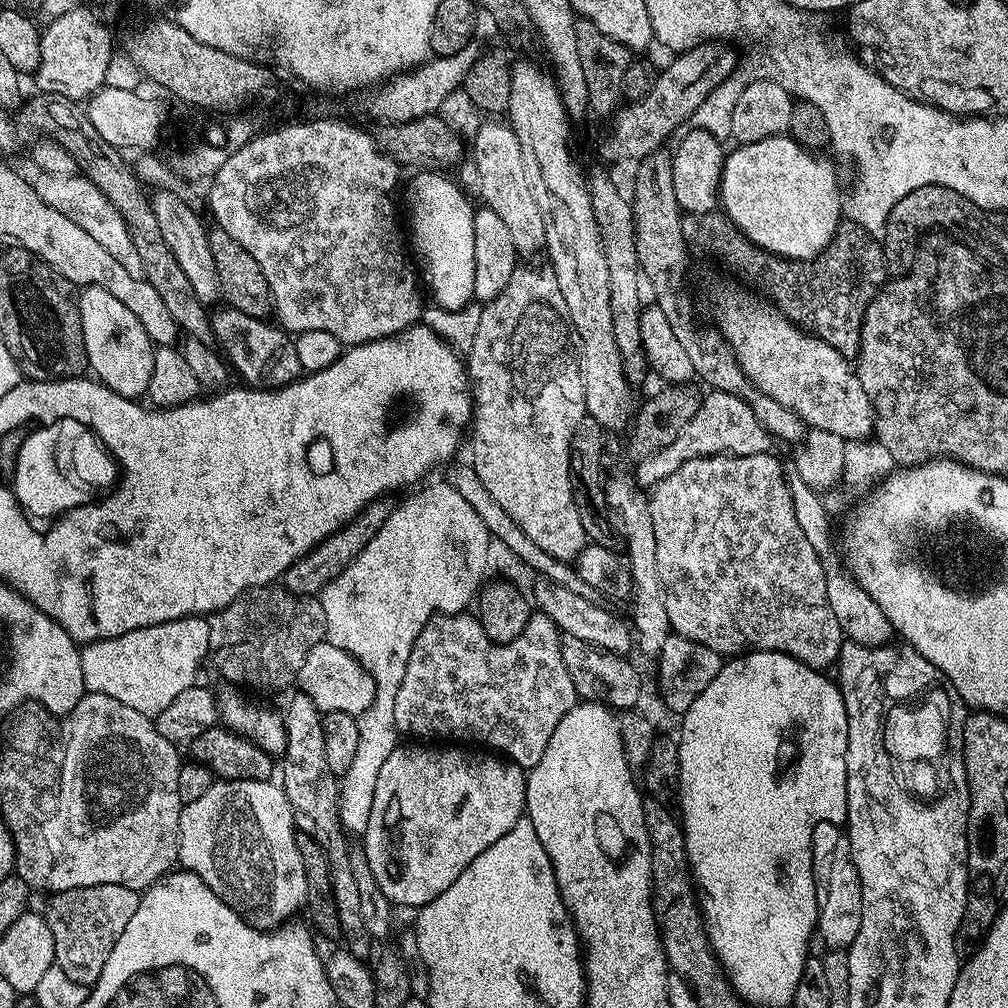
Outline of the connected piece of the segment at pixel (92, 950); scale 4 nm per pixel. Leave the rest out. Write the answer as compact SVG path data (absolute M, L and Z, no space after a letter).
M103 884L58 892L49 899L52 901L48 904L46 919L54 934L56 964L66 970L66 976L75 984L96 983L102 966L106 966L106 958L110 958L110 950L114 950L114 942L122 938L122 930L126 930L130 918L134 918L140 898L141 893L126 886Z

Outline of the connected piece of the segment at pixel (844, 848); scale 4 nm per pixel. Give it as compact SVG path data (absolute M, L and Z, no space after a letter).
M818 822L812 831L812 869L814 870L814 886L816 887L816 897L820 903L820 919L818 921L818 936L824 939L824 948L828 950L847 950L852 947L854 938L858 938L858 926L862 926L862 882L858 878L858 866L854 866L854 858L850 850L847 831L837 822Z

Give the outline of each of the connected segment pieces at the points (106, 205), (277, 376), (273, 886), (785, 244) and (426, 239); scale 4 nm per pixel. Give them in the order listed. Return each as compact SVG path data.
M40 172L36 176L33 179L33 188L42 202L46 202L54 210L61 211L66 218L81 226L86 234L97 239L134 278L143 279L142 259L129 236L123 216L90 179L82 174L54 175L49 172Z
M221 308L220 313L212 316L212 334L219 351L234 369L235 375L237 372L244 379L241 381L245 385L281 388L300 379L302 369L298 362L296 341L289 333L267 319L259 320L250 314L242 314L242 310L237 308Z
M217 779L216 783L210 786L210 790L206 790L206 794L202 794L202 798L197 798L195 802L190 802L181 807L180 855L178 860L187 871L198 874L198 878L202 878L202 882L206 882L206 886L210 886L210 890L214 890L214 894L218 894L218 898L222 898L226 902L226 906L230 906L234 911L240 913L244 917L244 921L251 925L252 928L275 930L280 925L287 924L289 920L297 915L296 911L299 908L301 911L308 903L308 899L306 898L306 890L308 889L306 886L306 870L302 867L302 854L298 854L297 831L292 807L286 798L283 787L279 783L272 780Z
M788 134L733 149L724 157L724 173L721 174L719 203L724 215L736 223L750 243L775 256L783 256L786 260L813 260L822 254L842 223L842 192L840 196L835 166L820 156L824 154L813 154Z
M420 170L416 177L412 180L412 185L408 188L408 208L412 211L412 240L410 236L410 248L414 253L415 259L418 261L419 271L422 273L423 283L426 285L428 283L428 288L432 291L432 296L437 305L448 310L458 310L459 308L464 308L468 304L473 303L474 300L474 204L469 197L466 195L460 184L457 183L455 179L451 176L443 176L443 171L440 170Z

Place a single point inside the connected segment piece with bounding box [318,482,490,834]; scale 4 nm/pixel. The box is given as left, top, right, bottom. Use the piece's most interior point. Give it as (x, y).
(428, 559)

